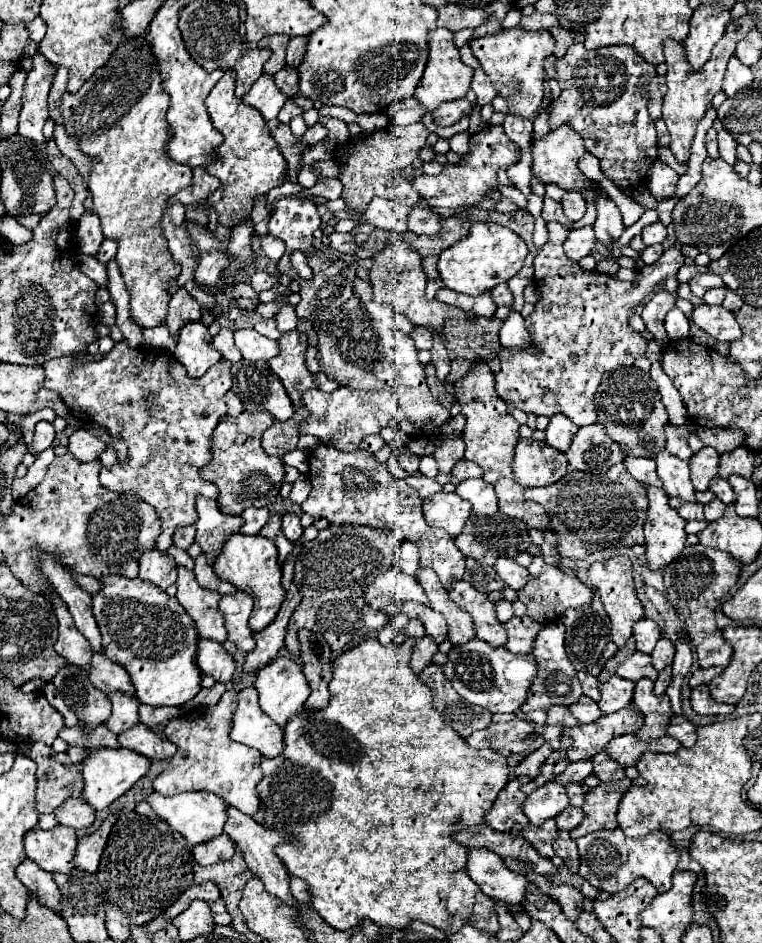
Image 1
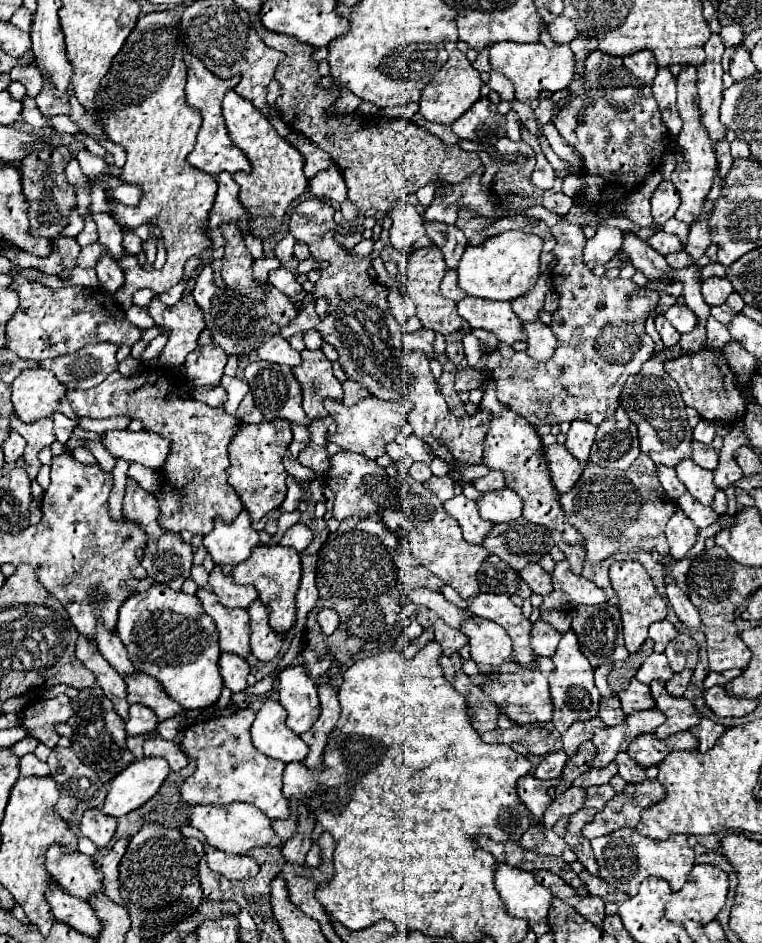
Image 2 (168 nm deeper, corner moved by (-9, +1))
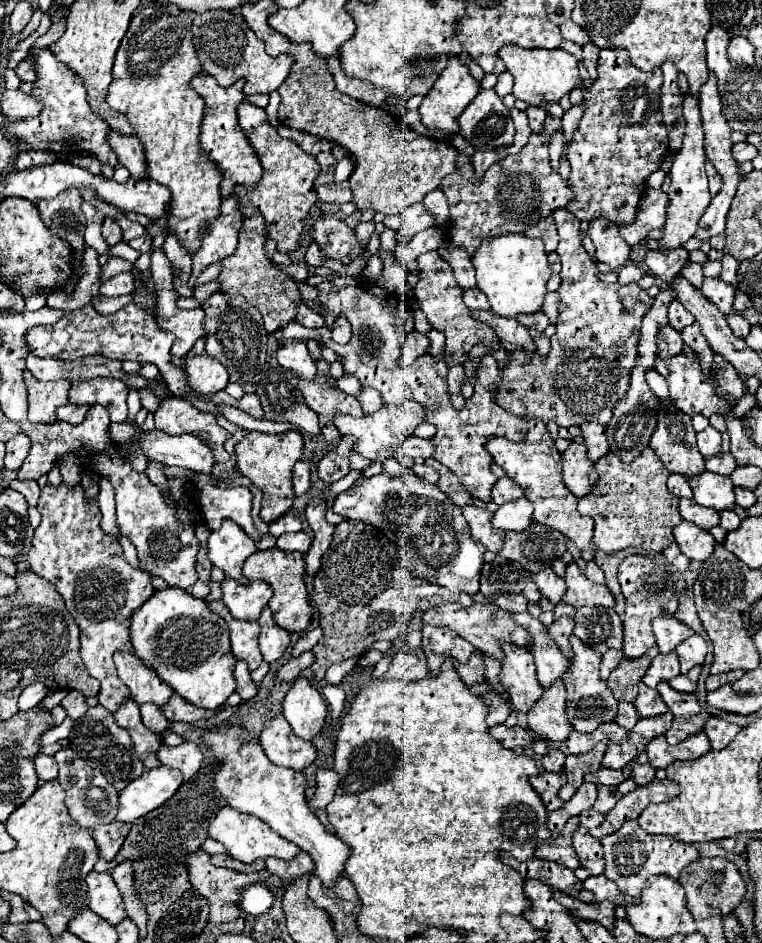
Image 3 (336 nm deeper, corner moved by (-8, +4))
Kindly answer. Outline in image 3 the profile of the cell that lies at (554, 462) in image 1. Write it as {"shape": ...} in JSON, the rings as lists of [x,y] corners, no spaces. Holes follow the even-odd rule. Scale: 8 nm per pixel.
{"shape":[[[573,440],[565,452],[561,452],[563,460],[563,482],[569,486],[569,490],[579,498],[581,494],[587,494],[597,480],[597,474],[593,470],[593,462],[585,458],[585,444]]]}

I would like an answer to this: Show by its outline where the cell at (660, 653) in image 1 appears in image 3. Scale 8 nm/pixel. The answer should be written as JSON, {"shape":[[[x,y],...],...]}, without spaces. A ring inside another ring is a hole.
{"shape":[[[693,634],[675,648],[675,654],[681,662],[681,674],[687,674],[693,666],[703,664],[707,654],[707,642],[699,634]]]}

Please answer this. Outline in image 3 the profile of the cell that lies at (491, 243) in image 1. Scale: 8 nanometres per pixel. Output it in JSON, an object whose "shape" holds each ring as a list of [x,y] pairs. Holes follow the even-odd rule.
{"shape":[[[507,234],[497,238],[485,238],[471,256],[477,274],[477,288],[487,296],[491,310],[499,316],[517,316],[521,312],[539,312],[543,296],[547,292],[547,280],[551,268],[543,242],[521,234]]]}

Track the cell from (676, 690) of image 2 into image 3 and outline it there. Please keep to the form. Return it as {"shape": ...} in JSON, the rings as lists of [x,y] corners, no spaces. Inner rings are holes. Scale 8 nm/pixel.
{"shape":[[[679,674],[673,680],[669,680],[669,686],[677,692],[695,692],[695,680],[691,680],[687,674]]]}

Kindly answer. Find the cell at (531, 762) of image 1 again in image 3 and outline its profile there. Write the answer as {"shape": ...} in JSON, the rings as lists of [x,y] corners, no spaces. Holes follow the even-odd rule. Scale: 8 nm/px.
{"shape":[[[551,750],[541,758],[543,770],[547,772],[558,772],[563,770],[565,764],[565,754],[561,750]]]}

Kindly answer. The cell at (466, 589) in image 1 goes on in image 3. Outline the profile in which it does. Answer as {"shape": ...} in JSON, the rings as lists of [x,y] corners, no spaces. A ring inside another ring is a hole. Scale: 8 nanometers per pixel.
{"shape":[[[517,612],[517,614],[513,614],[513,620],[529,632],[531,644],[527,650],[533,654],[539,684],[549,686],[549,682],[553,682],[553,678],[561,678],[565,666],[569,664],[569,658],[565,658],[557,650],[555,642],[551,638],[547,638],[545,626],[537,618],[533,618],[529,612],[521,612],[521,614]]]}

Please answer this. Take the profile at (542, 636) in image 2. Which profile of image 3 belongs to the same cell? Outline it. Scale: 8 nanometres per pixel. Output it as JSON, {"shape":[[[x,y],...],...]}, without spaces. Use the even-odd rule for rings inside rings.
{"shape":[[[557,618],[551,626],[547,626],[547,634],[551,640],[555,640],[557,648],[567,656],[571,658],[571,650],[569,650],[569,636],[573,632],[573,618]]]}

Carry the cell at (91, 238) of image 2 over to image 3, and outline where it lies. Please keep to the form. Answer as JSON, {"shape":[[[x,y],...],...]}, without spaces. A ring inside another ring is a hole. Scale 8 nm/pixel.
{"shape":[[[85,244],[85,254],[81,260],[83,274],[71,294],[63,294],[63,290],[49,292],[47,296],[47,306],[49,308],[59,308],[59,310],[75,310],[81,306],[87,306],[95,296],[99,296],[99,286],[101,286],[101,270],[99,270],[99,252],[91,246]]]}

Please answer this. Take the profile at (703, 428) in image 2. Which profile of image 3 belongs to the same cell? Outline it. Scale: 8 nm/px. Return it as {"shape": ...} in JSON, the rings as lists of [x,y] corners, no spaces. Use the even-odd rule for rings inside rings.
{"shape":[[[707,426],[703,432],[697,432],[697,448],[703,458],[709,458],[721,450],[721,432],[713,426]]]}

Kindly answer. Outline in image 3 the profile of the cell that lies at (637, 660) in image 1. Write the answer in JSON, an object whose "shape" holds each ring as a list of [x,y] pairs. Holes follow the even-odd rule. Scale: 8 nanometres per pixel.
{"shape":[[[671,652],[671,654],[657,654],[649,666],[649,670],[645,672],[643,676],[643,682],[649,686],[649,688],[655,688],[659,682],[667,682],[671,678],[675,678],[679,674],[679,660],[677,660],[677,654]]]}

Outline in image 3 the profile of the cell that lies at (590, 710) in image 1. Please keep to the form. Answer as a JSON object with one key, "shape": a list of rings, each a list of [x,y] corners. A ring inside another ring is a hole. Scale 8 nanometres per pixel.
{"shape":[[[619,702],[619,712],[617,712],[617,718],[615,718],[615,722],[617,722],[619,726],[623,726],[625,730],[631,730],[631,728],[635,726],[637,718],[639,718],[639,714],[637,714],[637,710],[635,710],[633,704],[629,704],[629,702]]]}

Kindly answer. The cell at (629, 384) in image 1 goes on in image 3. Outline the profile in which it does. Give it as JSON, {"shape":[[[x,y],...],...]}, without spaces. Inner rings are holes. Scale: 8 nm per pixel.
{"shape":[[[669,398],[667,404],[665,400],[659,400],[659,414],[657,414],[657,428],[649,440],[649,446],[653,448],[653,452],[657,454],[657,458],[665,464],[665,468],[669,472],[679,472],[685,478],[691,478],[695,474],[699,474],[701,470],[705,470],[705,462],[703,456],[697,450],[695,444],[695,430],[691,426],[691,416],[683,414],[675,402]]]}

